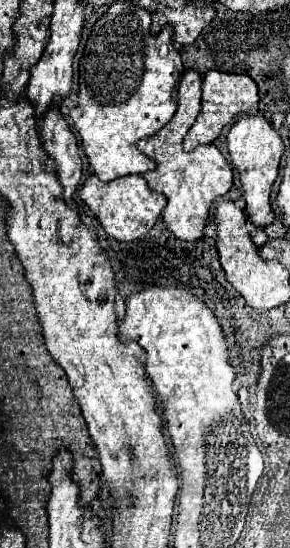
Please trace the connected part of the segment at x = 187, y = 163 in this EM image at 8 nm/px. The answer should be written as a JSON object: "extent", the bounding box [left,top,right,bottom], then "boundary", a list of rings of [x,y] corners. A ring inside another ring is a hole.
{"extent":[138,68,232,240],"boundary":[[[194,68],[184,70],[178,82],[178,110],[172,120],[154,136],[142,138],[138,148],[156,162],[152,172],[146,172],[144,178],[154,192],[166,196],[168,204],[162,212],[162,220],[166,228],[180,240],[198,240],[206,228],[210,206],[216,198],[226,194],[232,188],[232,170],[220,150],[214,144],[198,146],[190,152],[182,150],[182,138],[194,124],[194,116],[200,114],[200,90],[202,90],[202,74]]]}

